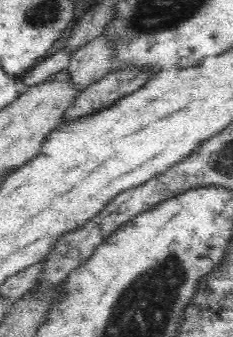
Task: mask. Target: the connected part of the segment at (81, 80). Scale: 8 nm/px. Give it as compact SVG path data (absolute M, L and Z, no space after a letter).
M96 37L74 52L65 72L66 80L76 91L82 92L88 85L98 82L111 70L114 49L104 37Z

